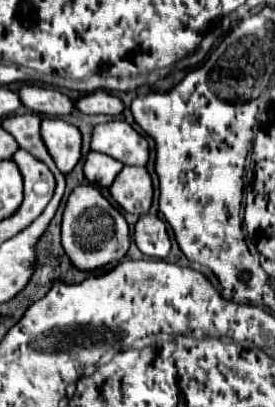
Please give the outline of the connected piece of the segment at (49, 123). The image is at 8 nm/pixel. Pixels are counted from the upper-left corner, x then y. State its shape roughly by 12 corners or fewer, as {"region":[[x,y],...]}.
{"region":[[41,118],[45,148],[67,174],[81,158],[81,134],[61,118]]}

